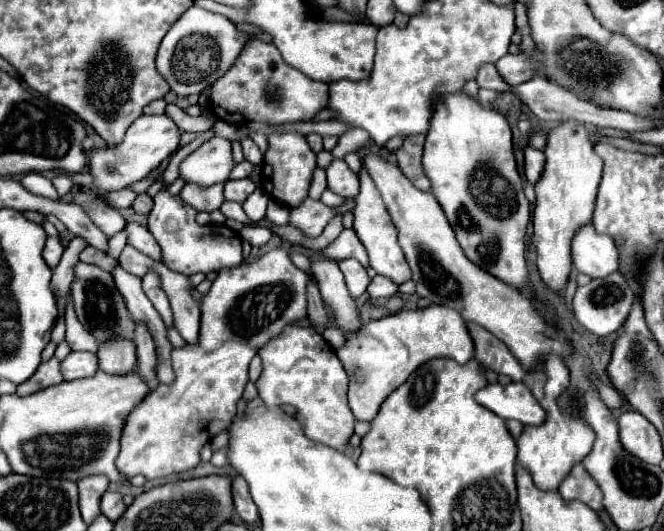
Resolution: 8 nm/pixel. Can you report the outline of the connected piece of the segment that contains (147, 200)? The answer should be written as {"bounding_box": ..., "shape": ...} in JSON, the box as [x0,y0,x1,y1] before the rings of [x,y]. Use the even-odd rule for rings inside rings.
{"bounding_box":[133,193,153,213],"shape":[[[141,193],[141,195],[135,199],[133,209],[135,209],[137,213],[149,213],[149,211],[153,209],[153,199],[151,199],[147,193]]]}

